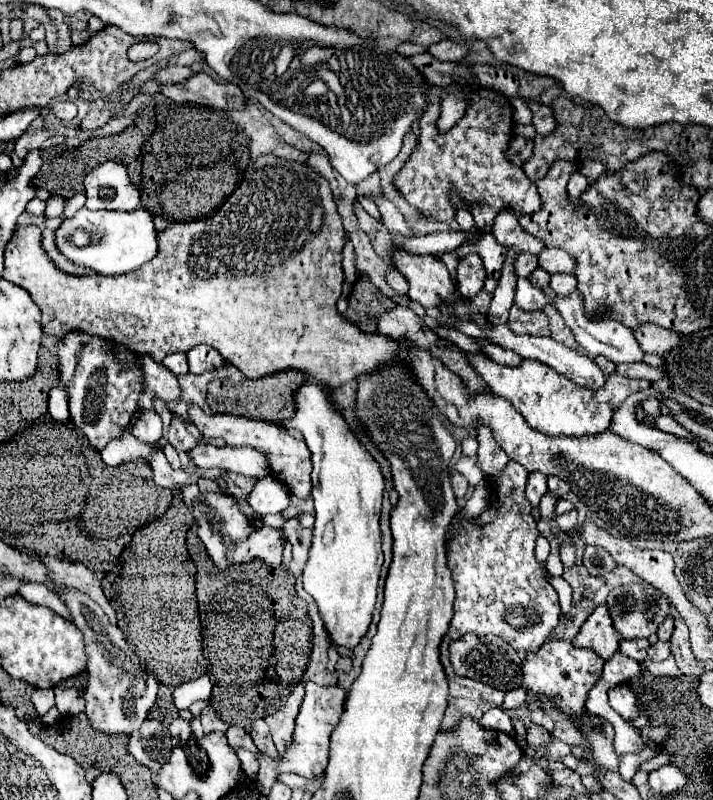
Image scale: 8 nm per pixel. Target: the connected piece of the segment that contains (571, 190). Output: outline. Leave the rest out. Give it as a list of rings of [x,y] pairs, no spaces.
[[[578,170],[570,176],[570,182],[568,182],[568,194],[570,194],[570,202],[572,204],[576,204],[578,202],[578,198],[580,198],[580,194],[584,192],[588,188],[588,180],[586,180],[586,176],[582,176]]]

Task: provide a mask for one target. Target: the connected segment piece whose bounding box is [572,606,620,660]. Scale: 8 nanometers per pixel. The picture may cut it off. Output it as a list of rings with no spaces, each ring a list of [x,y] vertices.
[[[598,606],[590,618],[586,620],[586,624],[580,628],[578,636],[572,642],[578,648],[588,648],[598,652],[604,660],[608,660],[620,644],[620,634],[616,632],[612,618],[608,614],[606,606]]]

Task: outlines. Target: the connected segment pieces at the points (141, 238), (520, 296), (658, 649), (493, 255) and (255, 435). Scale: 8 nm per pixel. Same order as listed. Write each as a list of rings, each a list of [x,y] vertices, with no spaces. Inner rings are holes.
[[[82,208],[74,218],[62,222],[56,230],[58,250],[70,258],[74,264],[88,266],[98,274],[118,276],[140,268],[144,262],[158,254],[158,230],[154,228],[154,216],[146,208],[136,208],[132,212],[98,210],[92,212]]]
[[[518,278],[518,284],[516,284],[516,298],[514,298],[514,304],[522,310],[538,310],[538,308],[544,308],[546,304],[550,302],[550,298],[536,290],[528,278]]]
[[[658,640],[656,644],[652,644],[652,646],[648,648],[648,656],[650,656],[654,662],[662,662],[662,660],[666,660],[666,658],[670,656],[670,644]]]
[[[484,232],[482,238],[478,238],[472,244],[466,244],[466,248],[458,248],[454,254],[458,254],[462,258],[462,256],[466,256],[470,252],[478,252],[482,256],[488,278],[494,278],[494,280],[500,278],[500,270],[502,270],[502,264],[504,264],[508,248],[500,246],[490,232]]]
[[[190,406],[190,416],[192,416],[192,424],[200,430],[202,436],[222,438],[228,446],[254,446],[254,448],[266,452],[268,460],[270,460],[272,476],[278,476],[278,480],[282,480],[290,488],[290,492],[298,498],[306,498],[310,494],[310,490],[312,490],[310,450],[304,440],[292,438],[286,428],[272,424],[272,422],[262,422],[262,420],[256,420],[250,416],[234,416],[234,414],[206,416],[198,406]]]

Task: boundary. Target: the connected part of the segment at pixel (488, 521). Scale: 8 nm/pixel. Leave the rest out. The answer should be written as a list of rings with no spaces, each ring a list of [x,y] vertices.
[[[508,462],[508,466],[490,480],[490,500],[484,512],[476,518],[462,518],[456,524],[456,532],[448,544],[448,566],[456,580],[456,602],[454,618],[450,624],[450,638],[458,640],[464,634],[494,634],[504,638],[514,650],[538,650],[542,642],[550,636],[560,618],[558,594],[548,582],[548,572],[534,556],[534,546],[538,538],[536,520],[532,518],[530,502],[524,496],[528,472],[518,462]]]

